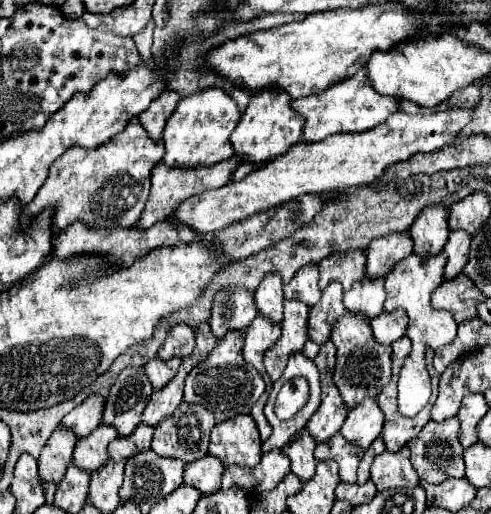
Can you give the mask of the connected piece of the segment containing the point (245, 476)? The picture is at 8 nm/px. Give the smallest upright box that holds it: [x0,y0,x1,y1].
[223,450,289,494]

